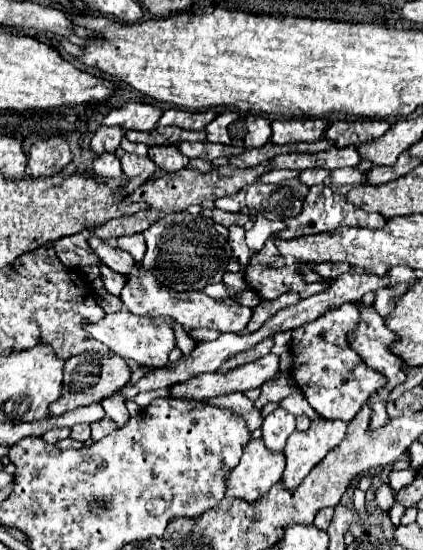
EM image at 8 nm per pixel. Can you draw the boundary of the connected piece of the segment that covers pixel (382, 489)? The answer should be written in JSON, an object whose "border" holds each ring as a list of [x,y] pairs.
{"border":[[[381,483],[375,491],[375,503],[379,505],[379,509],[389,515],[389,509],[393,507],[395,503],[395,491],[389,487],[389,483]]]}

